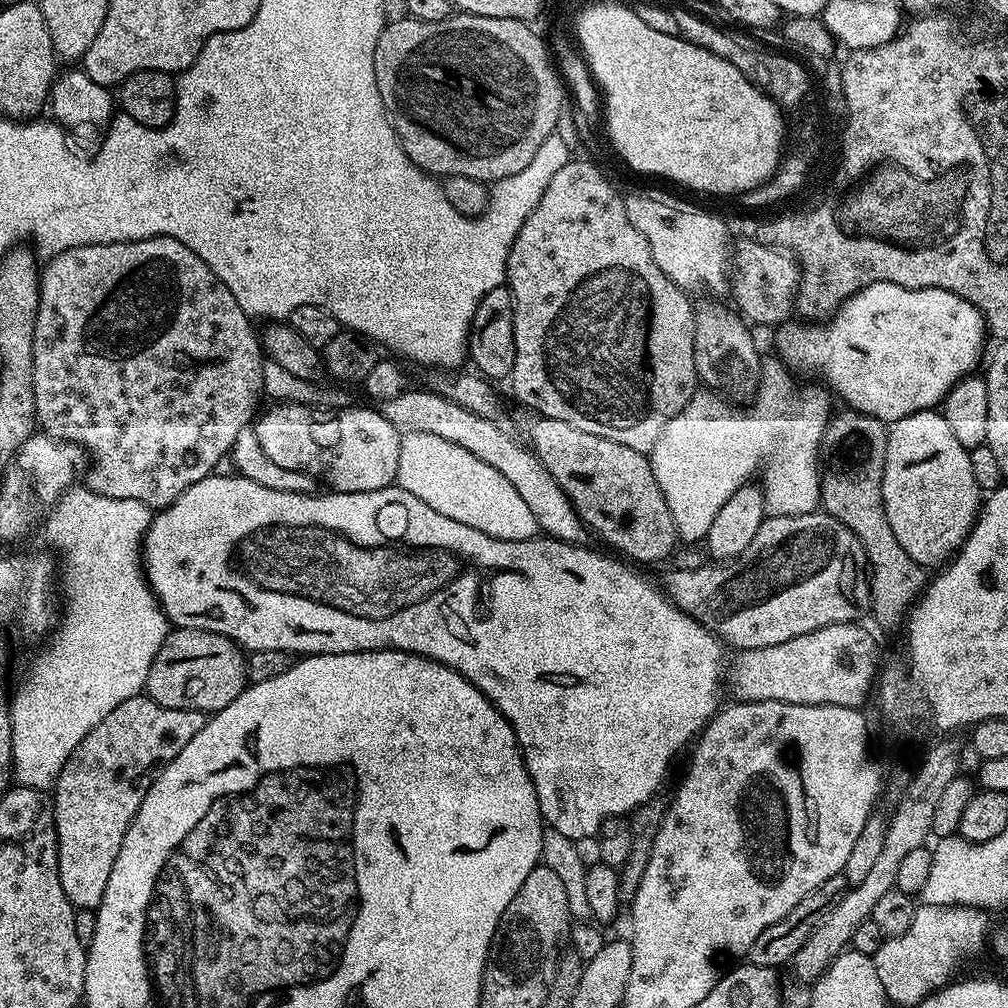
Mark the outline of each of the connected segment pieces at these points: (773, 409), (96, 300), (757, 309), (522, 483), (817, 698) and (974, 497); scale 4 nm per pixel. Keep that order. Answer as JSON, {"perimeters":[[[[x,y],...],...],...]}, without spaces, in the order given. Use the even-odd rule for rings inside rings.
{"perimeters":[[[[765,355],[760,362],[760,384],[756,387],[754,399],[747,406],[733,406],[727,399],[721,398],[717,393],[711,390],[697,391],[696,395],[690,398],[688,405],[680,411],[674,418],[670,418],[670,422],[666,422],[666,426],[658,434],[658,442],[654,442],[650,459],[652,469],[654,470],[654,478],[658,482],[658,486],[662,490],[662,494],[666,498],[666,506],[670,506],[670,514],[674,518],[674,526],[676,527],[676,535],[681,541],[684,540],[700,540],[703,541],[710,530],[710,522],[714,522],[714,517],[718,515],[718,510],[722,510],[722,506],[726,506],[726,498],[730,498],[734,494],[734,490],[738,490],[743,484],[749,483],[753,479],[759,468],[764,468],[764,481],[762,487],[764,489],[764,507],[771,515],[774,516],[797,516],[798,514],[806,514],[807,512],[815,512],[821,507],[820,502],[820,443],[822,442],[822,434],[826,430],[828,421],[833,415],[834,407],[828,401],[829,393],[823,387],[820,388],[804,388],[799,392],[795,384],[792,382],[793,373],[789,371],[779,355]]],[[[155,236],[149,240],[127,240],[126,242],[118,242],[117,244],[83,244],[77,248],[59,252],[58,255],[51,257],[45,264],[48,265],[45,268],[43,265],[40,272],[40,301],[38,302],[38,310],[36,311],[34,334],[32,335],[32,385],[34,386],[34,406],[36,407],[37,425],[47,435],[51,436],[53,440],[59,440],[66,444],[76,444],[78,447],[84,449],[85,453],[90,457],[90,464],[92,460],[92,469],[85,476],[83,473],[82,480],[94,494],[102,494],[106,498],[134,498],[138,502],[145,504],[147,508],[153,510],[168,508],[186,489],[194,486],[194,482],[211,476],[217,471],[216,463],[223,456],[225,459],[229,455],[232,449],[232,443],[236,441],[238,434],[244,428],[249,427],[253,423],[254,417],[261,407],[261,405],[259,406],[260,398],[262,399],[262,393],[264,391],[263,366],[266,360],[262,355],[261,337],[258,335],[258,332],[252,329],[253,321],[242,310],[242,306],[238,306],[238,302],[234,302],[234,294],[230,294],[230,290],[226,290],[226,286],[216,277],[214,270],[210,270],[210,266],[206,266],[206,262],[202,262],[202,258],[198,258],[198,254],[194,254],[194,250],[182,246],[182,242],[178,242],[169,236]]],[[[755,238],[749,240],[735,241],[734,244],[734,271],[730,276],[730,293],[736,299],[735,307],[740,316],[749,325],[772,324],[779,326],[789,319],[788,315],[793,315],[796,303],[796,290],[800,287],[800,265],[795,256],[790,252],[785,252],[779,248],[774,248],[770,244],[762,244]]],[[[405,390],[402,394],[398,394],[398,398],[383,401],[383,414],[395,428],[400,429],[401,433],[434,434],[438,438],[446,438],[446,442],[462,446],[462,450],[470,450],[474,458],[482,458],[482,462],[494,466],[494,470],[498,470],[510,482],[510,486],[514,486],[514,490],[522,494],[522,502],[530,506],[530,514],[534,514],[537,529],[545,537],[561,540],[567,544],[580,544],[583,541],[582,538],[586,535],[583,520],[574,510],[570,498],[566,498],[562,486],[554,482],[554,478],[542,466],[542,462],[531,447],[523,443],[520,445],[506,429],[499,428],[496,420],[482,418],[433,392],[419,391]]],[[[859,623],[851,624],[827,624],[818,630],[814,630],[810,634],[802,634],[798,638],[790,638],[790,642],[778,642],[778,646],[762,646],[761,648],[745,648],[739,653],[740,656],[736,660],[736,665],[727,673],[726,680],[732,683],[732,692],[737,701],[740,702],[766,702],[773,700],[774,702],[790,702],[791,704],[833,704],[834,706],[846,706],[847,708],[860,708],[868,700],[868,695],[873,695],[874,685],[878,680],[878,673],[881,671],[880,664],[880,648],[876,645],[876,640],[864,628],[859,628]]],[[[940,410],[915,412],[888,428],[886,466],[882,474],[882,502],[886,510],[886,522],[890,522],[890,530],[894,530],[894,538],[898,538],[902,550],[906,550],[906,554],[910,554],[910,558],[914,558],[914,562],[925,569],[932,570],[943,565],[961,548],[976,525],[982,507],[982,489],[978,482],[974,482],[974,470],[970,467],[968,454],[969,449],[964,448],[958,438],[954,438],[950,422],[946,422]]]]}

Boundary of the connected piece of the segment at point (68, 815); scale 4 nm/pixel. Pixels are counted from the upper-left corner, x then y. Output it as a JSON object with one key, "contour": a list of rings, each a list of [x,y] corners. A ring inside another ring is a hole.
{"contour":[[[141,694],[126,698],[126,702],[114,706],[114,710],[110,710],[110,714],[106,714],[106,718],[102,718],[102,722],[98,722],[98,726],[94,726],[94,730],[90,730],[90,734],[86,734],[86,738],[82,738],[82,742],[78,742],[78,746],[70,754],[66,766],[62,766],[60,776],[54,785],[54,795],[51,797],[54,818],[56,819],[56,841],[58,842],[58,878],[62,878],[62,890],[66,890],[66,898],[73,908],[95,910],[100,907],[102,894],[106,894],[106,882],[110,882],[110,870],[114,870],[114,858],[118,858],[118,850],[122,850],[122,842],[126,838],[128,825],[135,818],[142,798],[148,793],[148,788],[152,785],[157,771],[171,762],[182,750],[182,746],[186,746],[186,742],[190,742],[190,738],[194,738],[194,734],[198,734],[198,730],[202,730],[205,719],[205,713],[167,708],[151,700],[147,694]]]}

